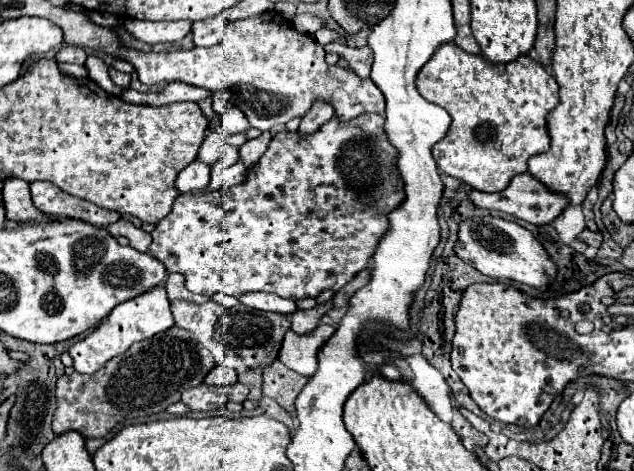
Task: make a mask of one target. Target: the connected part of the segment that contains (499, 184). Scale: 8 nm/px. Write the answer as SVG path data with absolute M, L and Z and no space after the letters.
M450 42L438 48L438 52L434 52L434 56L424 64L424 68L418 72L416 86L428 102L442 106L452 116L446 138L440 140L432 150L438 168L444 174L472 186L474 190L500 192L502 188L506 188L512 176L528 170L526 162L530 156L546 152L550 148L546 116L560 102L556 80L526 54L508 64L488 64L486 58L468 54Z

